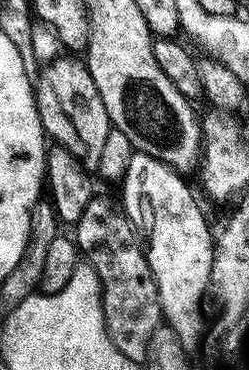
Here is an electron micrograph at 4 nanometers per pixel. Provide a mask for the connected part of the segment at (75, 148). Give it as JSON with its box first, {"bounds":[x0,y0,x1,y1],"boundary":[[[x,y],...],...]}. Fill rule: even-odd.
{"bounds":[33,56,113,172],"boundary":[[[58,56],[46,63],[38,71],[37,77],[33,82],[35,92],[35,107],[41,116],[46,137],[52,143],[69,148],[73,156],[88,172],[95,172],[99,166],[99,161],[103,158],[103,149],[107,146],[107,141],[113,135],[113,127],[109,120],[109,112],[105,112],[105,104],[101,100],[101,92],[97,92],[97,84],[93,84],[93,76],[89,76],[89,68],[86,61],[79,56]]]}

